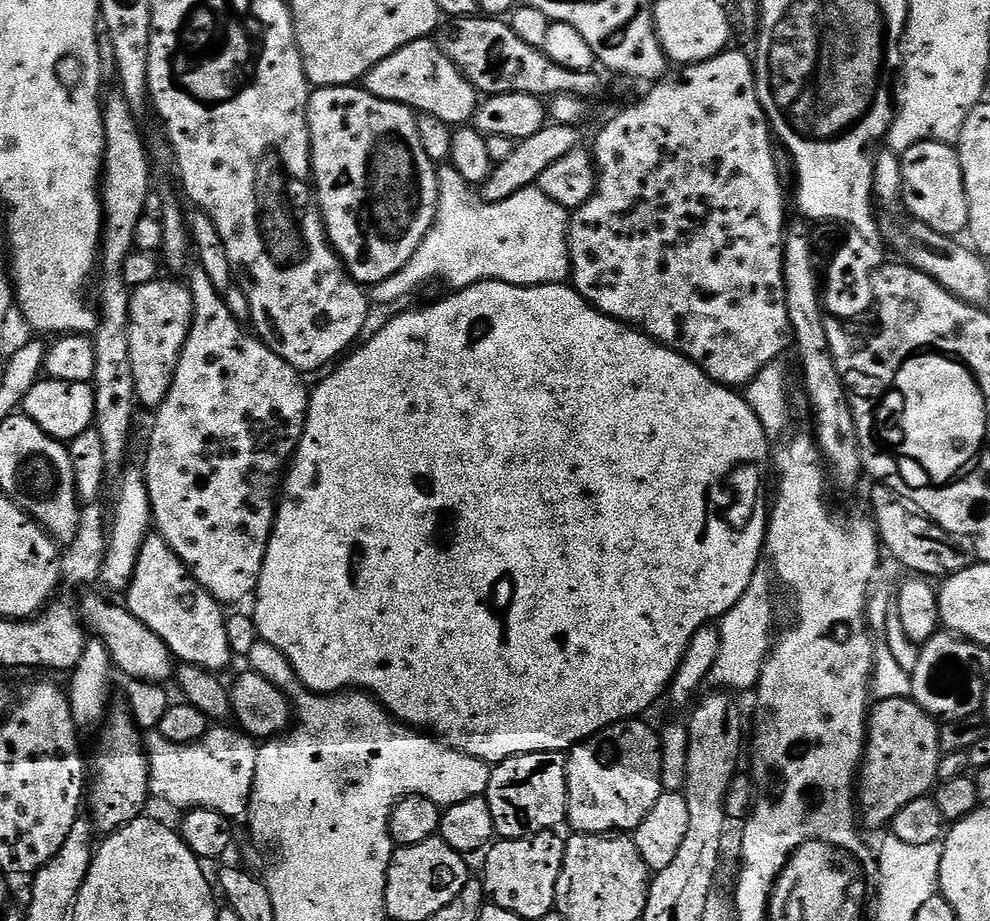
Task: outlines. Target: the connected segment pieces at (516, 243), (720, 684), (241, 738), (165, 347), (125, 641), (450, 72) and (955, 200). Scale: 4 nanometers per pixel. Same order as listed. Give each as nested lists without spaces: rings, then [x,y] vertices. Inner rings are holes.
[[[455,170],[441,171],[440,205],[436,208],[436,223],[428,231],[428,237],[421,242],[419,250],[412,255],[410,262],[390,278],[371,285],[370,296],[380,304],[392,304],[403,296],[411,294],[415,288],[423,286],[427,280],[445,280],[453,284],[453,289],[468,288],[482,280],[501,280],[507,284],[559,284],[569,279],[572,270],[572,257],[568,254],[569,209],[558,206],[538,186],[524,188],[518,194],[497,204],[479,202],[472,204],[470,185]]]
[[[758,570],[752,575],[750,586],[746,586],[742,598],[738,598],[734,607],[719,621],[722,650],[718,650],[718,662],[714,662],[710,673],[711,683],[716,683],[717,689],[728,689],[733,693],[744,692],[747,688],[749,691],[755,689],[760,680],[764,662],[772,650],[772,627],[776,624],[776,604],[772,601],[774,580],[767,571],[765,572]]]
[[[226,726],[211,727],[201,739],[186,745],[170,742],[157,730],[151,731],[144,740],[151,774],[149,793],[179,810],[199,807],[226,814],[233,820],[243,817],[252,797],[259,749],[243,732],[222,727]]]
[[[157,278],[131,289],[129,302],[130,363],[136,399],[149,410],[159,408],[174,382],[188,332],[192,328],[192,294],[179,279]]]
[[[88,596],[85,600],[79,601],[79,611],[83,623],[89,633],[95,634],[104,641],[108,652],[112,655],[112,663],[117,669],[125,672],[125,677],[134,680],[148,680],[151,684],[163,685],[164,680],[172,676],[172,664],[174,657],[171,650],[134,614],[129,612],[127,607],[111,604],[108,600],[103,600],[100,596]]]
[[[435,39],[416,40],[378,62],[362,81],[370,94],[404,104],[417,113],[434,114],[450,126],[464,126],[475,117],[478,107],[476,87],[446,58]]]
[[[923,140],[899,157],[903,184],[903,207],[913,221],[930,226],[943,236],[959,237],[968,227],[968,199],[960,153],[941,140]]]

